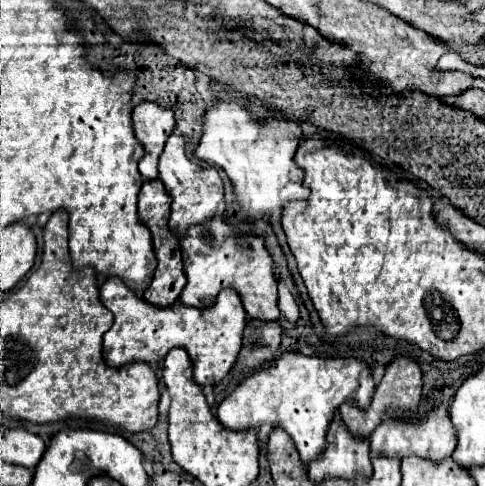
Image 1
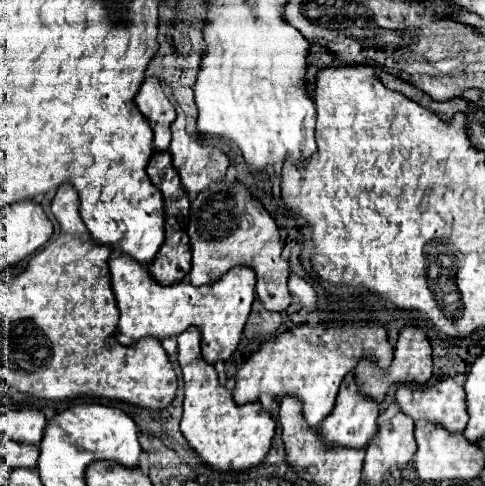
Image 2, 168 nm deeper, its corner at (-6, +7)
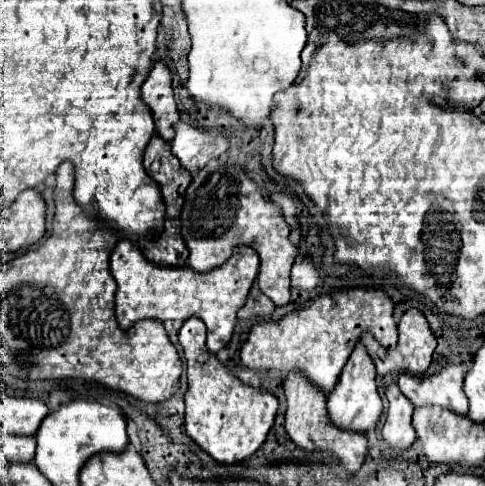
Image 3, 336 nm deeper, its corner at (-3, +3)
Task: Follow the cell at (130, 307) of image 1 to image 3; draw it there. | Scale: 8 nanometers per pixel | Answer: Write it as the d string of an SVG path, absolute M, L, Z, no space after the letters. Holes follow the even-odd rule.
M121 238L119 244L115 246L115 250L111 252L111 260L109 260L109 268L111 274L117 282L117 294L115 294L115 318L121 330L129 330L135 322L139 320L159 320L159 322L167 322L167 320L189 320L191 316L199 318L205 322L207 326L207 348L209 352L217 354L221 348L225 348L231 342L233 336L233 328L237 322L237 310L245 304L249 288L253 286L257 274L259 274L259 256L253 248L249 246L237 246L233 256L219 266L213 272L207 274L197 274L191 268L167 268L167 266L155 266L151 262L147 262L147 258L143 256L143 252L131 242Z

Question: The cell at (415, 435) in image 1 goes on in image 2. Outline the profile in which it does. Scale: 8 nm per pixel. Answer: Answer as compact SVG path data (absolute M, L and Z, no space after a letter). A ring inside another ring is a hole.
M444 378L432 388L400 386L396 402L412 420L434 420L460 434L468 424L466 392L454 378Z

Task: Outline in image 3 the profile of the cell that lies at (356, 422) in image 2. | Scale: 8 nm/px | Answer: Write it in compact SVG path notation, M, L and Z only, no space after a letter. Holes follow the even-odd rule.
M361 344L355 346L355 352L349 356L335 390L327 396L327 410L329 410L331 424L339 430L365 434L371 428L375 428L383 408L381 408L381 396L377 392L377 382L375 382L375 366Z

